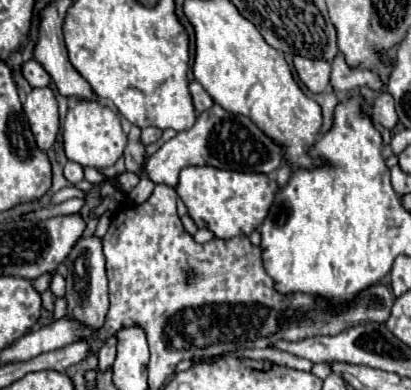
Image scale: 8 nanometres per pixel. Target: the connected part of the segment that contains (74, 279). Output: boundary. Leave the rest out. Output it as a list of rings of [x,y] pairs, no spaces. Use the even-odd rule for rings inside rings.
[[[97,236],[81,238],[73,250],[69,252],[69,274],[67,274],[67,318],[77,318],[81,326],[89,326],[89,330],[101,330],[105,324],[105,314],[109,312],[107,298],[107,276],[105,276],[105,256],[101,250],[101,240]]]

